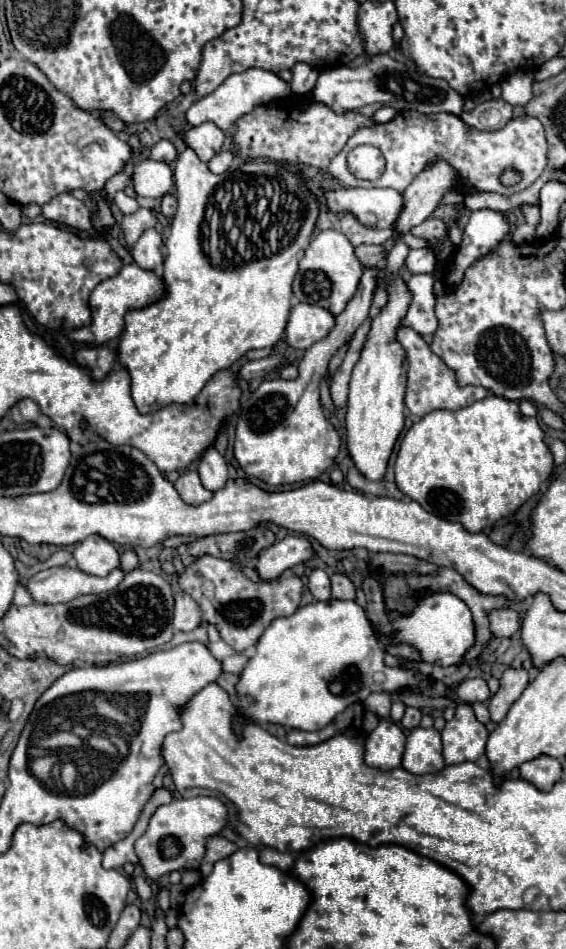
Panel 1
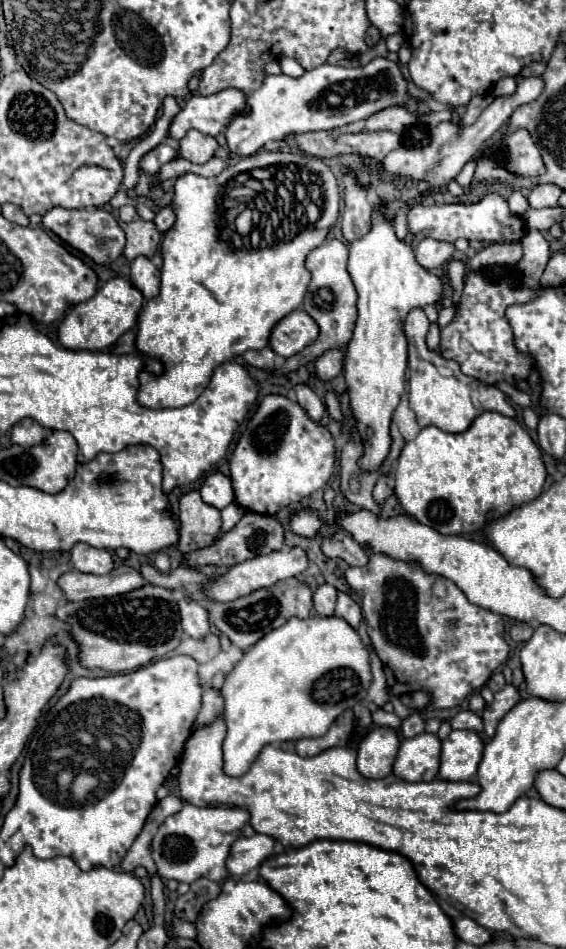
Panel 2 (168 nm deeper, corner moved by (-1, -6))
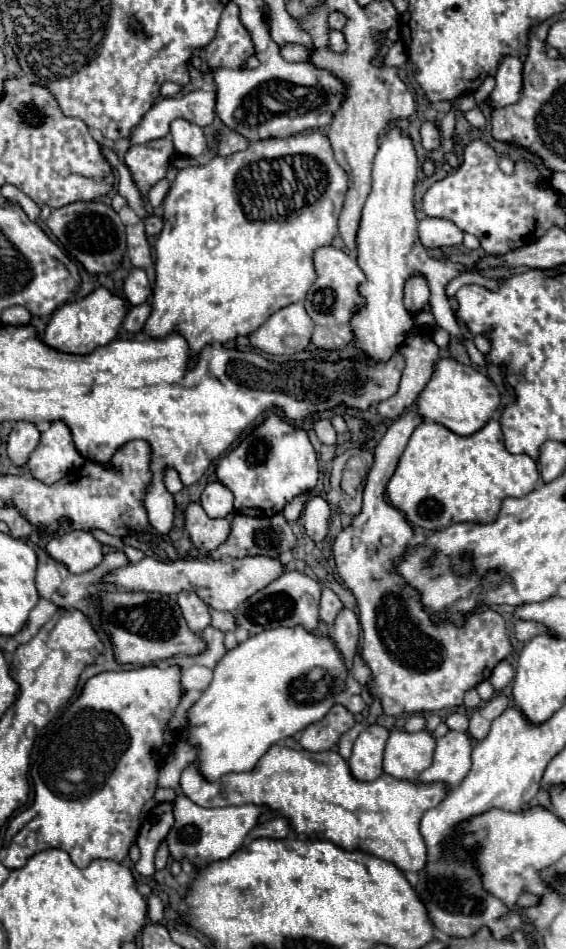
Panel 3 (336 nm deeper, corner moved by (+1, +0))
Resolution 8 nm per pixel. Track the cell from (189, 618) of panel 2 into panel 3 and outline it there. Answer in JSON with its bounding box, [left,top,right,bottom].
[177,591,211,633]

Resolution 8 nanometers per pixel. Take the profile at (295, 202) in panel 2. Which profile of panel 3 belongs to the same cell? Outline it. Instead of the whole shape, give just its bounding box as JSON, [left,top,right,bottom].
[143,131,347,367]

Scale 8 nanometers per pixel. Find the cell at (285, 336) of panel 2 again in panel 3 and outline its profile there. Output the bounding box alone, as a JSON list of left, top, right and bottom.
[249,303,313,355]

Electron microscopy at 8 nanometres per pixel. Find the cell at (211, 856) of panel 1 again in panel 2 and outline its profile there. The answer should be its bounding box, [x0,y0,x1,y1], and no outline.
[227,833,275,875]

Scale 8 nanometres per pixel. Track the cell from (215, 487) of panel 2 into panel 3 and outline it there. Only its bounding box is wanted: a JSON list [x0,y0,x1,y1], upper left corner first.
[201,481,233,517]

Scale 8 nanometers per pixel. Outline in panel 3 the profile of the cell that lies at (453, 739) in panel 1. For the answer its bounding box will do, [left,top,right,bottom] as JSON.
[419,731,473,787]

